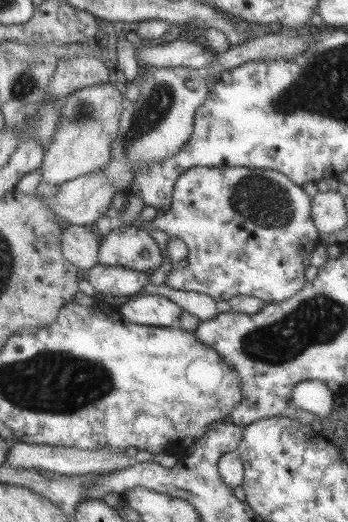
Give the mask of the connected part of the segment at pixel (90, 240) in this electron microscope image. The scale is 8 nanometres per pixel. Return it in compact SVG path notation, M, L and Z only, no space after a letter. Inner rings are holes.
M71 224L63 230L63 255L81 272L86 272L99 263L101 242L96 236L94 228L82 225Z

